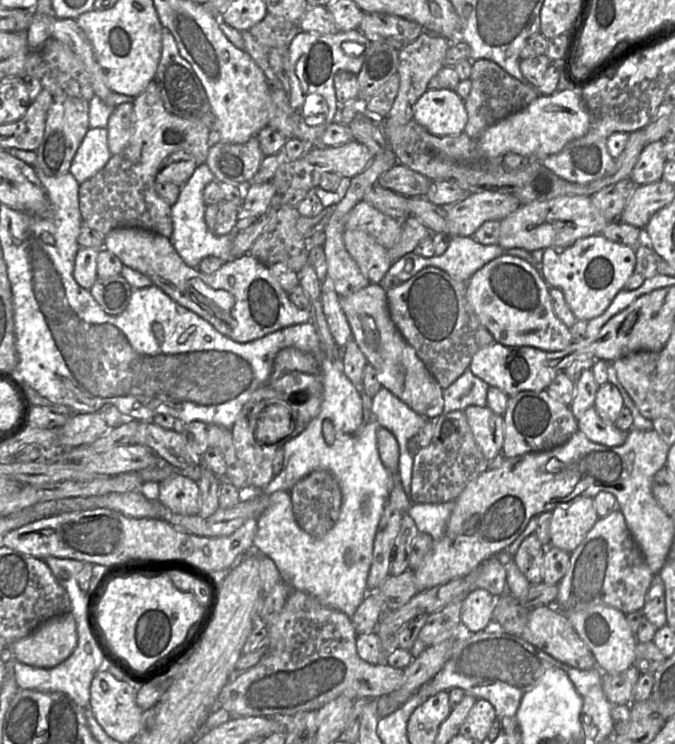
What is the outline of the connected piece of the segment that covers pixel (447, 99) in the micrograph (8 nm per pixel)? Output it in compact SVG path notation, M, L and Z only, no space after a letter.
M427 90L414 106L414 120L431 134L457 136L467 123L464 100L455 90Z

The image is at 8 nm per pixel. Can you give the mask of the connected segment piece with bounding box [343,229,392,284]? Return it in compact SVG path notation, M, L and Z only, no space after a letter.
M344 230L343 242L362 274L370 283L379 284L392 265L388 249L360 230Z

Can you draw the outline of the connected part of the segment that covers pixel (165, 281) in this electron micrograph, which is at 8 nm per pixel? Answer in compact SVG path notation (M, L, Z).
M117 228L105 235L104 248L116 255L123 266L130 267L146 276L152 284L159 287L175 302L197 314L211 324L219 333L238 343L251 342L288 326L310 321L308 309L298 309L288 298L267 265L248 253L233 258L210 274L204 274L198 268L187 266L175 251L170 240L165 236L139 229Z

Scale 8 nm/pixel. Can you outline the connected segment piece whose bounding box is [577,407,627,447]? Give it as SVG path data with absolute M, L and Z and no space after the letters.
M593 407L577 420L577 428L588 440L609 447L621 446L627 436L627 432L616 428L614 423L602 421Z

